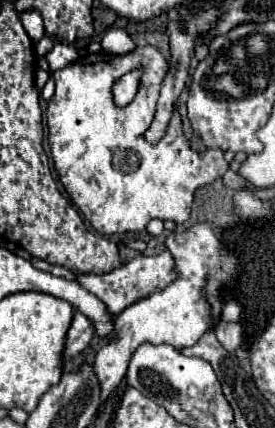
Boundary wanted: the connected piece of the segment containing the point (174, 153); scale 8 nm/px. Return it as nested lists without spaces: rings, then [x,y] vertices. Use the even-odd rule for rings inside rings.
[[[151,45],[137,47],[127,55],[109,55],[105,51],[87,53],[75,63],[53,73],[55,95],[47,105],[47,141],[51,147],[55,171],[73,203],[101,235],[127,231],[139,233],[151,219],[171,219],[175,223],[185,223],[191,213],[195,189],[213,183],[229,169],[227,161],[223,159],[223,151],[207,149],[199,153],[191,147],[189,139],[183,133],[183,121],[177,109],[171,117],[171,123],[167,125],[167,135],[163,135],[159,143],[147,143],[145,133],[147,127],[151,127],[151,119],[155,117],[155,103],[159,99],[159,83],[163,83],[163,75],[167,75],[167,59],[159,53],[159,49]],[[135,69],[143,71],[139,77],[137,95],[129,105],[119,107],[113,101],[113,85],[125,73]]]

